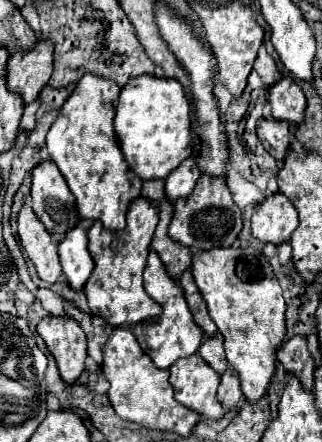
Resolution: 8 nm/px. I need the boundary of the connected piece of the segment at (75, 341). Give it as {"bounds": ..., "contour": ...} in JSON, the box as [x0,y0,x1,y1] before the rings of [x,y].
{"bounds":[38,316,86,384],"contour":[[[46,316],[38,322],[38,334],[56,358],[60,376],[72,384],[80,378],[86,360],[86,334],[70,316]]]}

